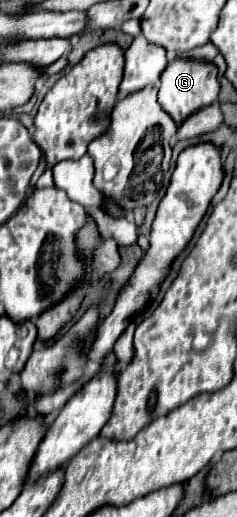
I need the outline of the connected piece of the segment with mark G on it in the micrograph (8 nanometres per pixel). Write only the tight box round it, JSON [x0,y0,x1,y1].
[159,59,219,123]

